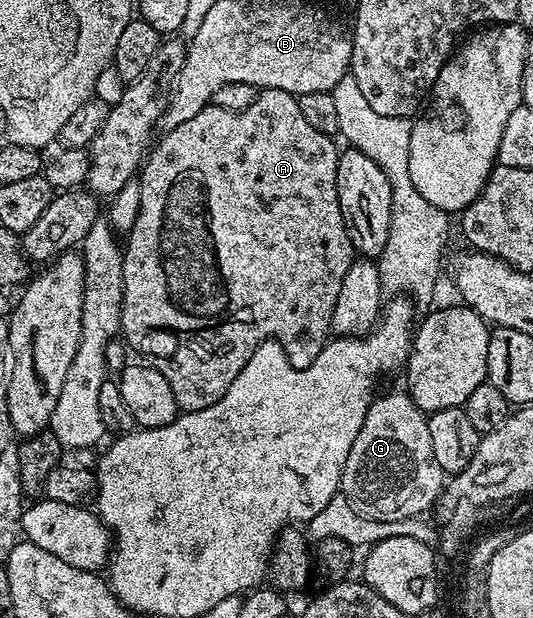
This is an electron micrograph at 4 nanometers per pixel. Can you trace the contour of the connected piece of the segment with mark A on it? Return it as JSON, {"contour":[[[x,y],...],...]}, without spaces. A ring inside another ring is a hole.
{"contour":[[[261,89],[257,93],[254,104],[250,104],[250,108],[242,108],[242,112],[238,112],[237,114],[230,112],[226,108],[218,108],[211,104],[204,106],[202,112],[198,112],[196,116],[191,117],[190,120],[186,120],[186,124],[178,124],[178,128],[167,131],[163,135],[165,138],[160,143],[158,143],[159,141],[155,143],[150,157],[143,163],[142,169],[139,171],[140,207],[138,208],[138,220],[134,220],[134,228],[128,231],[126,235],[128,246],[126,242],[122,250],[124,256],[124,307],[120,309],[120,334],[122,335],[123,341],[129,347],[132,345],[144,357],[141,359],[147,360],[155,370],[162,372],[162,376],[166,376],[166,384],[170,384],[170,392],[174,392],[174,400],[177,406],[181,402],[184,402],[184,394],[188,394],[188,406],[206,408],[212,402],[218,401],[230,388],[231,382],[228,378],[232,381],[235,380],[238,372],[242,372],[242,368],[246,368],[244,358],[250,360],[248,350],[252,352],[256,351],[252,346],[252,342],[257,342],[261,346],[264,342],[275,340],[285,348],[291,348],[291,346],[309,346],[309,351],[315,355],[318,352],[322,352],[325,342],[329,341],[330,331],[332,329],[332,317],[334,316],[334,304],[338,304],[338,292],[342,289],[342,280],[346,280],[346,272],[350,272],[354,261],[352,241],[346,232],[346,224],[342,216],[342,208],[338,200],[338,188],[336,187],[336,169],[340,163],[341,151],[339,149],[336,150],[335,144],[332,143],[335,141],[329,135],[318,132],[318,128],[310,128],[310,123],[303,118],[296,100],[297,95],[286,92],[285,90]],[[176,314],[204,314],[204,318],[196,318],[196,322],[192,322],[192,334],[188,334],[188,338],[180,338],[180,326],[176,326]],[[180,342],[196,342],[196,354],[200,354],[200,358],[196,358],[196,366],[192,366],[192,370],[188,370],[188,386],[184,386],[184,370],[180,370],[180,366],[176,366],[176,354],[180,354]],[[212,374],[216,374],[216,378],[224,378],[224,381],[208,382],[208,386],[200,386],[200,382],[204,382],[204,378],[212,378]]]}

